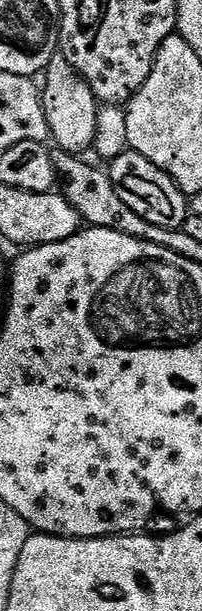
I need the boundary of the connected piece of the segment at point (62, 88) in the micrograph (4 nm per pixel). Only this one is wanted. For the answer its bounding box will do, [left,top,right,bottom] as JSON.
[42,51,100,155]

